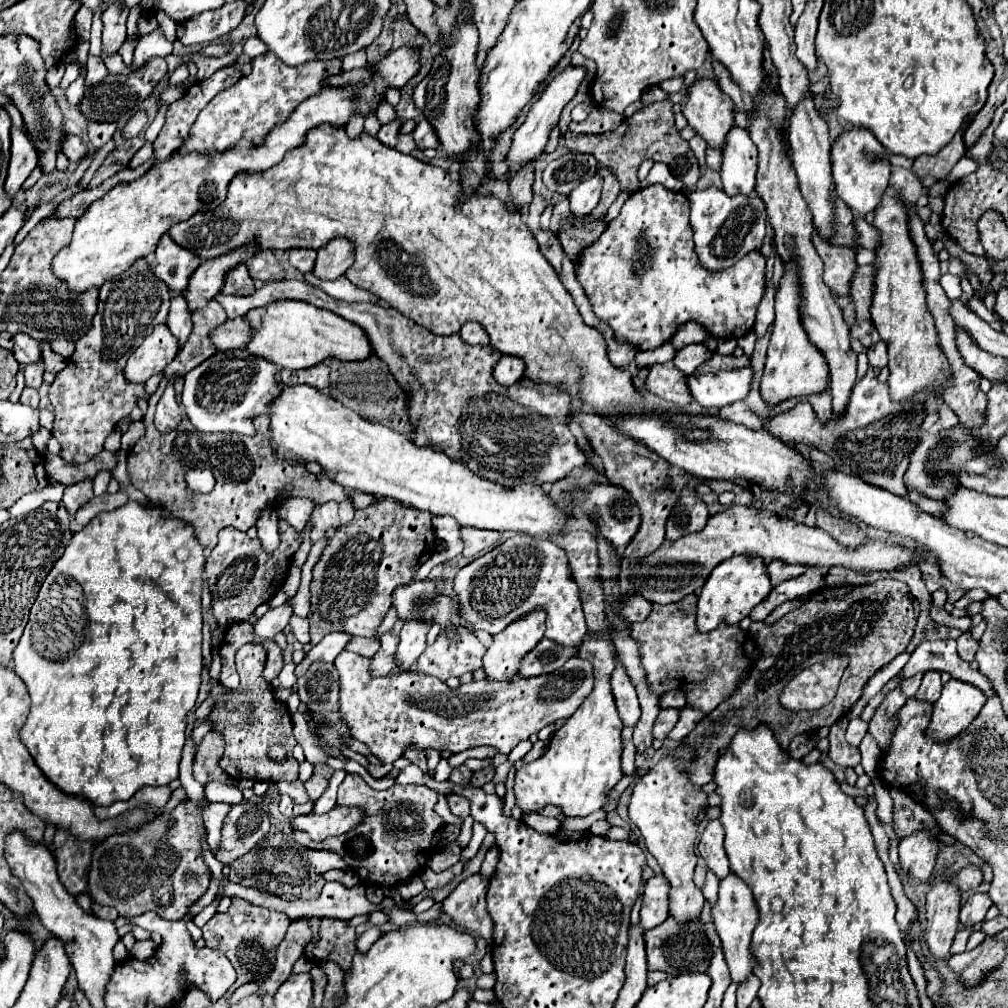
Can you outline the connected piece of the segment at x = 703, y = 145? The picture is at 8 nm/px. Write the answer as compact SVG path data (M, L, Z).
M697 134L689 140L689 146L691 146L691 150L693 150L693 154L697 156L697 160L699 160L699 166L701 166L701 170L705 168L705 150L707 150L707 142L703 142L703 138L699 138Z

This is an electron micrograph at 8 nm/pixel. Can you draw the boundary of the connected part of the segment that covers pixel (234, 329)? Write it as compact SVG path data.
M245 318L227 320L223 326L217 326L215 330L211 330L211 342L215 342L215 348L219 352L245 348L249 338L251 338L251 330Z

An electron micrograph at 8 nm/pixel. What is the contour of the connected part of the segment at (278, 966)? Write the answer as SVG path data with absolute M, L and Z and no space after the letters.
M295 920L289 930L287 930L287 936L283 938L283 942L279 944L277 948L277 962L275 962L275 968L273 972L265 978L265 982L259 984L259 988L269 994L269 992L275 992L291 974L291 968L293 964L297 962L297 958L303 954L303 948L305 944L311 940L311 930L307 926L307 922L303 920Z

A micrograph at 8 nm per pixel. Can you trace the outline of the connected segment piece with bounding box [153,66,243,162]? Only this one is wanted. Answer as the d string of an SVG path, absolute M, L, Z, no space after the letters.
M227 66L227 68L221 68L221 70L217 70L213 76L209 76L207 80L201 80L201 82L195 82L187 92L185 92L185 96L181 98L181 100L177 100L177 102L173 102L171 106L169 106L169 112L167 112L167 122L165 122L165 126L161 128L161 132L159 132L159 136L157 136L157 140L153 142L153 148L155 148L155 160L157 162L163 162L163 160L167 160L183 142L185 142L185 138L187 138L187 134L189 134L189 128L191 128L191 124L195 122L195 118L197 118L197 114L207 106L207 102L217 94L217 92L221 92L221 90L225 90L225 88L229 88L229 86L233 86L239 78L241 78L243 74L241 74L241 70L237 70L235 66Z

